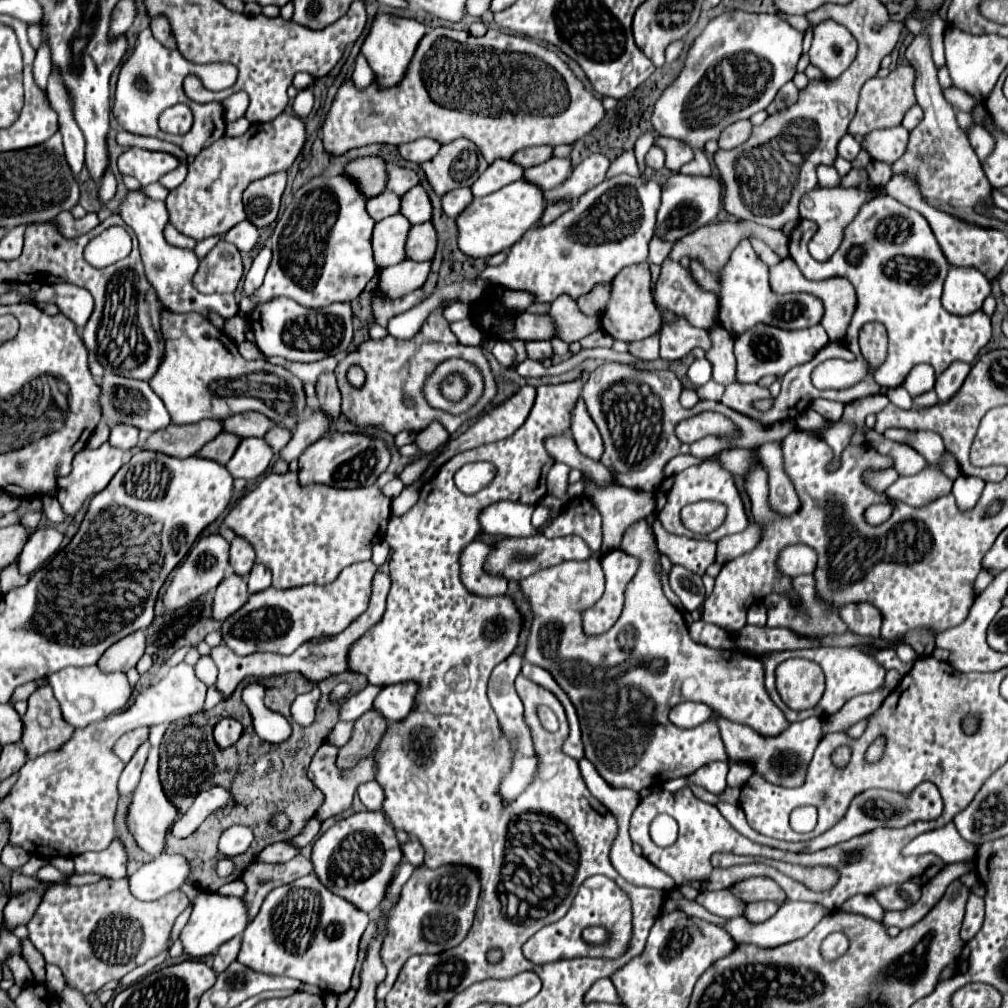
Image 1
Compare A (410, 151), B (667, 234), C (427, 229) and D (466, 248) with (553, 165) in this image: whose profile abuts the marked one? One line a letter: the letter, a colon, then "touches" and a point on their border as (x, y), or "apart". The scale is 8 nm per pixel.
A: apart
B: apart
C: apart
D: touches (532, 183)

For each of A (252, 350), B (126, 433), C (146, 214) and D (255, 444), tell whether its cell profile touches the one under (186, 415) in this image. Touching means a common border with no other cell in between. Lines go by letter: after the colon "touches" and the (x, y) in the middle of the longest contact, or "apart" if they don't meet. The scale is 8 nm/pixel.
A: touches (243, 357)
B: apart
C: touches (183, 312)
D: apart

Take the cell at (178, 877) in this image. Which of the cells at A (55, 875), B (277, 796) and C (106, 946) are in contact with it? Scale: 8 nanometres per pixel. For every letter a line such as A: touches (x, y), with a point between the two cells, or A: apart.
A: apart
B: touches (184, 858)
C: touches (146, 900)

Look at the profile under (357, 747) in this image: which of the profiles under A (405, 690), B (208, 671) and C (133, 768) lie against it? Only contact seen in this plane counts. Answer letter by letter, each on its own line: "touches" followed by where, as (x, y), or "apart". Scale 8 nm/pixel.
A: touches (380, 715)
B: apart
C: apart

